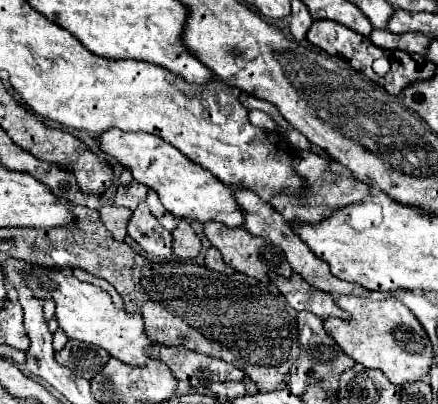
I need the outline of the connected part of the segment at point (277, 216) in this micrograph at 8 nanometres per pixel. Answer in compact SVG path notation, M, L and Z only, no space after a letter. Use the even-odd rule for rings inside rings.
M239 187L239 189L235 189L235 199L237 199L237 203L239 203L239 207L241 207L243 215L245 215L245 229L247 229L251 235L259 235L259 237L271 241L273 245L281 247L283 253L285 253L285 257L287 257L287 261L289 261L289 265L291 265L291 269L293 269L295 273L299 273L299 275L303 277L303 281L307 281L311 287L317 287L317 289L321 289L321 291L325 291L325 293L329 293L329 295L333 295L333 297L339 297L339 295L369 297L369 295L371 295L369 289L363 289L361 285L347 283L347 281L335 277L335 275L329 271L329 265L327 265L323 259L319 259L319 257L313 255L313 251L303 243L303 239L301 239L301 237L291 229L291 225L281 217L281 213L277 213L269 203L261 201L253 191L249 191L249 189L245 189L245 187Z

